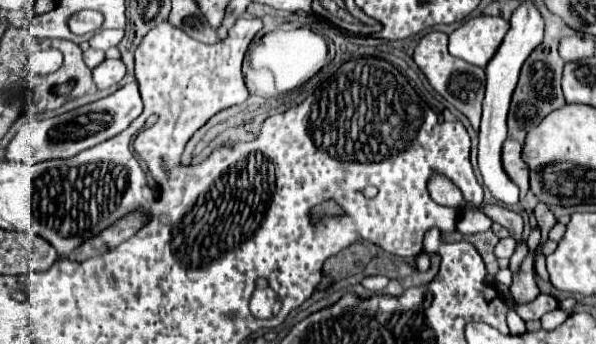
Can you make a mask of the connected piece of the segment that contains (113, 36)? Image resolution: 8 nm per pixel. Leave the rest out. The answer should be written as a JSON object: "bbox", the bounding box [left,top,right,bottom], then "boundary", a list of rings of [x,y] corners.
{"bbox":[90,30,124,50],"boundary":[[[98,30],[90,38],[90,46],[98,48],[98,50],[108,50],[112,46],[118,46],[122,36],[124,36],[124,30]]]}

